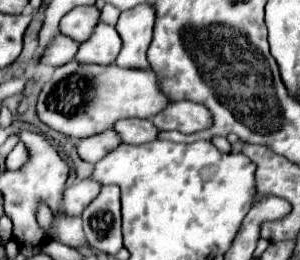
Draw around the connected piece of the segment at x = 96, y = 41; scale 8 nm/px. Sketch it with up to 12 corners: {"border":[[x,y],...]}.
{"border":[[99,22],[79,44],[75,62],[113,64],[121,38]]}

